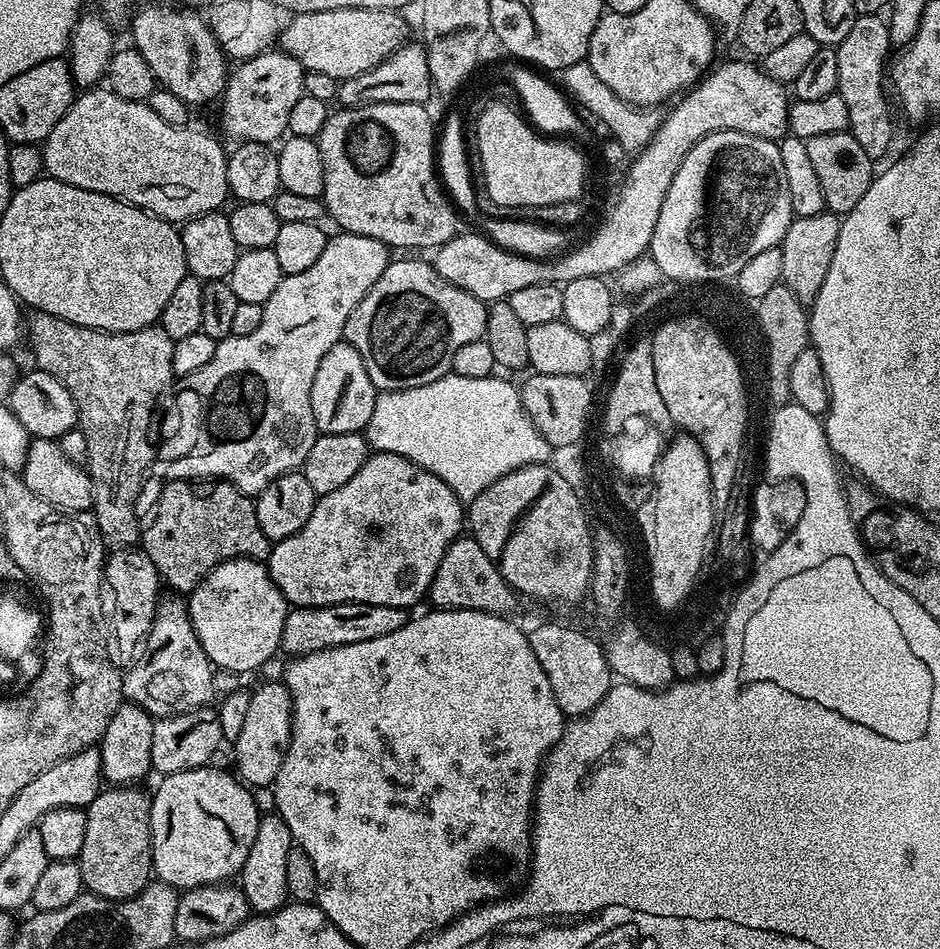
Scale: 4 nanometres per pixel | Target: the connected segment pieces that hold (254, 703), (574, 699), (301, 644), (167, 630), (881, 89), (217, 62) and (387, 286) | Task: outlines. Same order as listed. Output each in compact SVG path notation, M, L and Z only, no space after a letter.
M282 682L264 684L255 689L250 698L250 707L242 725L242 731L234 742L236 768L239 779L253 789L273 785L282 770L286 750L292 737L292 699L290 690Z
M540 624L528 632L528 641L534 658L538 658L542 670L546 670L550 690L554 690L554 698L558 698L558 706L565 717L583 716L606 698L614 683L614 673L601 641L599 644L594 637L568 624Z
M362 602L331 604L317 608L292 608L282 626L280 646L285 653L289 652L289 657L305 656L343 644L383 638L385 634L394 634L394 630L402 630L402 626L406 626L409 619L409 613L398 606L370 606Z
M165 595L157 604L156 617L142 645L143 652L144 656L135 657L137 660L128 672L126 668L120 682L120 691L127 703L137 704L153 718L177 716L213 703L211 700L217 695L212 677L214 665L202 650L188 605L179 595Z
M880 14L857 16L854 26L850 26L850 34L846 34L846 38L835 45L838 58L836 91L840 93L842 102L846 102L846 110L850 114L848 131L854 138L858 138L858 146L866 150L873 162L879 161L879 156L886 155L892 144L893 109L886 95L886 65L889 63L892 47L887 19Z
M144 4L135 12L136 9L130 16L131 43L140 51L142 58L146 58L150 70L154 70L157 85L170 94L178 94L178 98L182 98L182 102L186 102L189 106L208 104L211 100L219 101L228 82L230 64L207 19L201 13L199 16L192 8L179 8L176 4Z
M393 259L386 270L382 270L382 278L370 286L362 302L358 302L350 318L346 318L343 339L354 346L358 354L362 354L362 362L366 362L366 374L370 374L370 382L374 382L380 392L406 390L410 386L426 386L426 382L449 375L454 353L466 346L466 342L483 337L487 317L488 304L485 301L446 282L429 261L427 264L424 260Z

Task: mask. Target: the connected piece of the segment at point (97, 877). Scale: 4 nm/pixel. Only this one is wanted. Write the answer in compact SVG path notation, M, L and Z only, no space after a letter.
M108 786L86 809L86 839L78 857L85 889L109 902L129 900L153 879L149 793L140 786Z

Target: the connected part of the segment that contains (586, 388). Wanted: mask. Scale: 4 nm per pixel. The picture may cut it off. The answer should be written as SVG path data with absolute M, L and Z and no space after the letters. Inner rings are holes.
M541 372L529 377L525 384L519 385L520 401L538 434L542 434L542 438L546 438L554 450L570 443L581 443L585 439L584 431L588 428L588 411L592 408L592 388L587 384L587 379L584 376Z

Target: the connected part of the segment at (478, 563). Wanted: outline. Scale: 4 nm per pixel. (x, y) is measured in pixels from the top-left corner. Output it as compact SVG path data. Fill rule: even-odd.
M461 534L446 550L432 587L428 589L427 599L432 600L433 609L469 608L489 612L495 616L508 616L515 610L518 596L509 587L496 568L495 562L487 556L482 546L471 535Z

